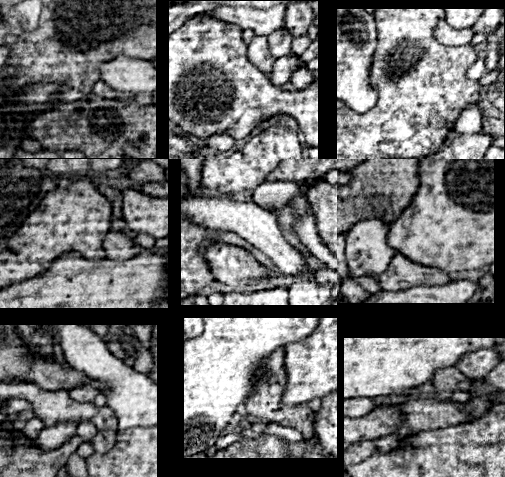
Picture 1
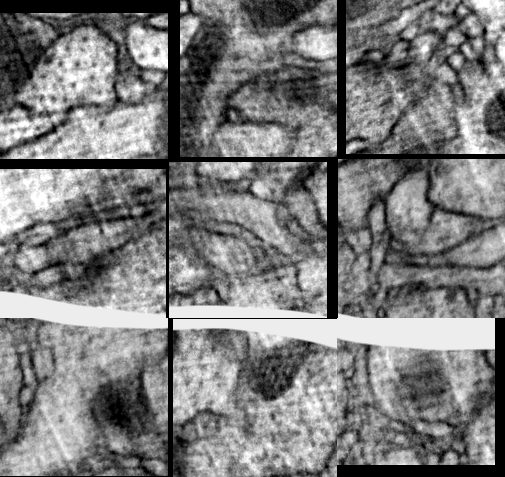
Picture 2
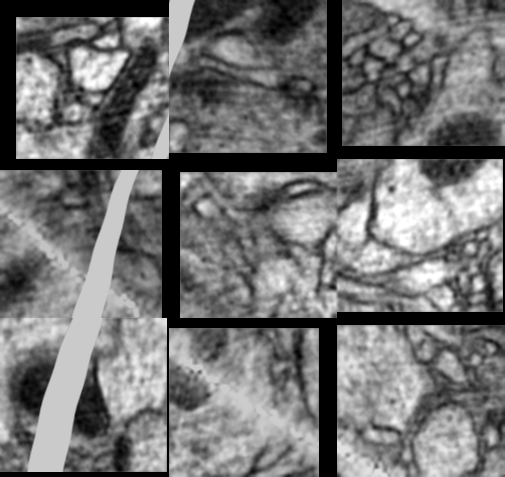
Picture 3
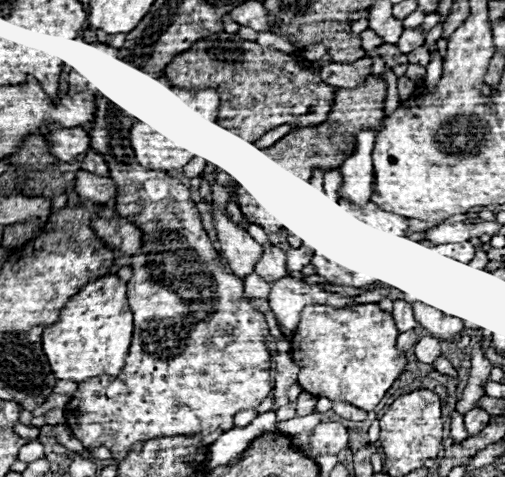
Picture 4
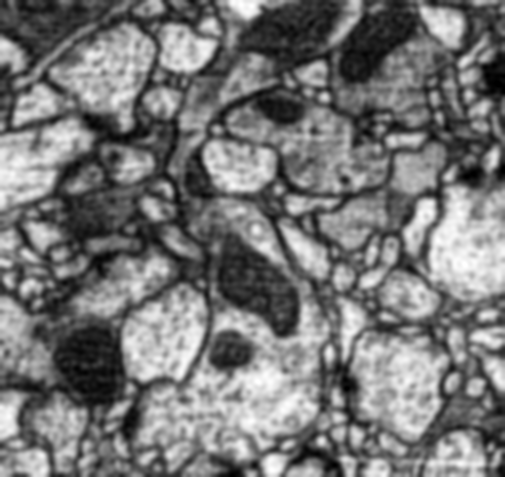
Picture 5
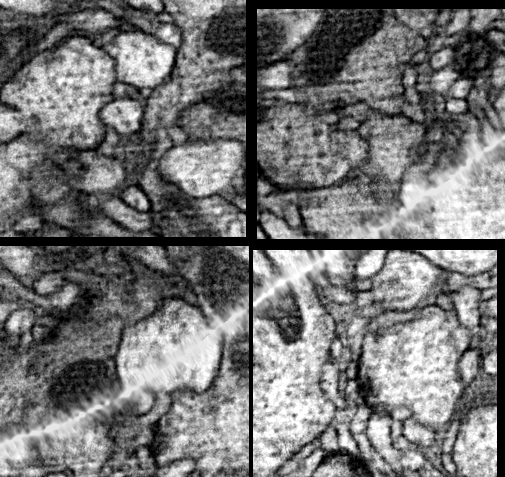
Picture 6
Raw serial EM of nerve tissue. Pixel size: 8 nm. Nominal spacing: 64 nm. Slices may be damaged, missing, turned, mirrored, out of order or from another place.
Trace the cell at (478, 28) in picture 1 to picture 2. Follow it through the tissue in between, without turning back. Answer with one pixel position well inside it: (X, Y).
(360, 281)

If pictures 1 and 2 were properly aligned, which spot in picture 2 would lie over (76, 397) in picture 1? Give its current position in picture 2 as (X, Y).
(439, 9)

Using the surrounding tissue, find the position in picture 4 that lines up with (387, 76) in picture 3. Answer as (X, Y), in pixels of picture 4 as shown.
(385, 54)

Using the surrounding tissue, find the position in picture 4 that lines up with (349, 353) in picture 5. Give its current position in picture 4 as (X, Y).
(289, 330)

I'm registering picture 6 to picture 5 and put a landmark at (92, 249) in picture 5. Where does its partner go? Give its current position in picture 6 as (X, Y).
(77, 274)

